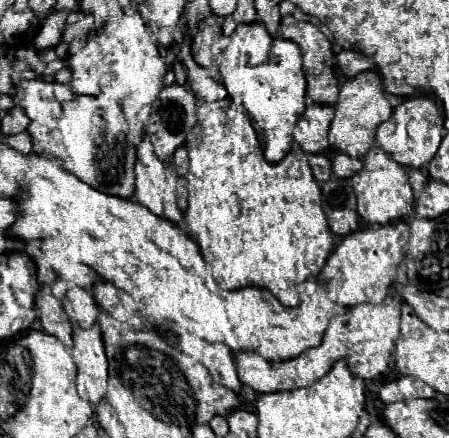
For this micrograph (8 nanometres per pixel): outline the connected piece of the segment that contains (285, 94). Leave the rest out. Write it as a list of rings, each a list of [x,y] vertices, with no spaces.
[[[260,22],[240,24],[230,36],[228,48],[222,52],[220,74],[228,96],[242,102],[242,108],[252,120],[256,132],[264,132],[258,134],[264,158],[268,162],[282,160],[290,152],[292,130],[306,108],[306,80],[300,48],[290,40],[272,38]]]

